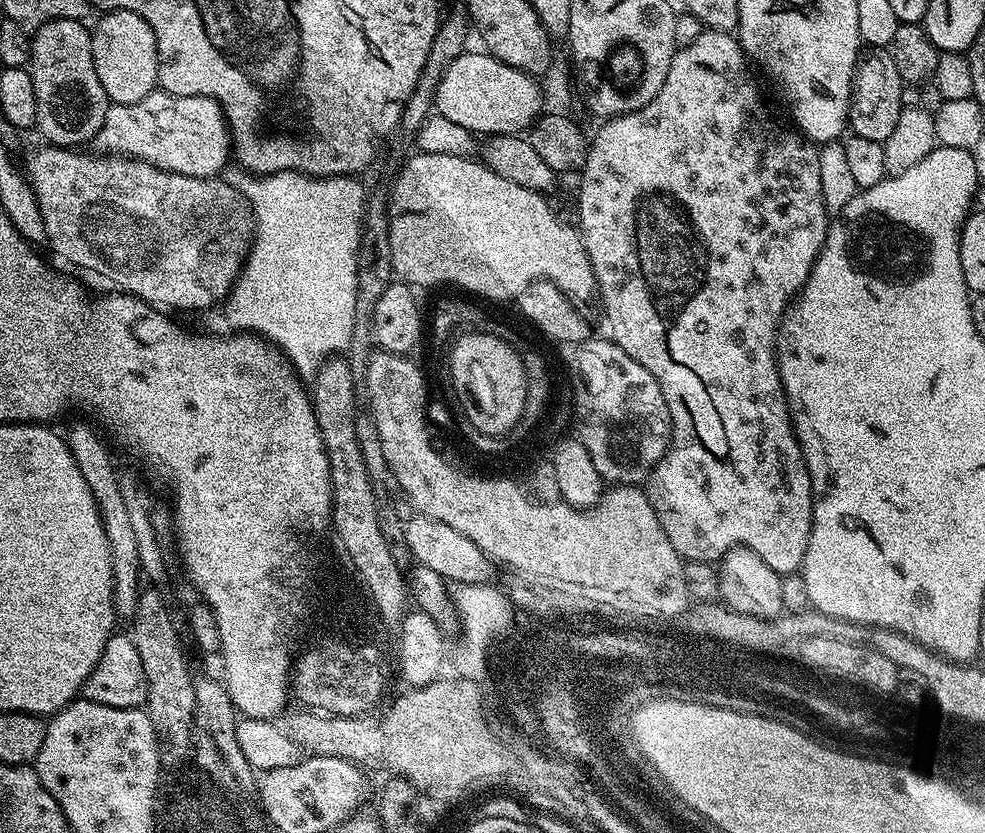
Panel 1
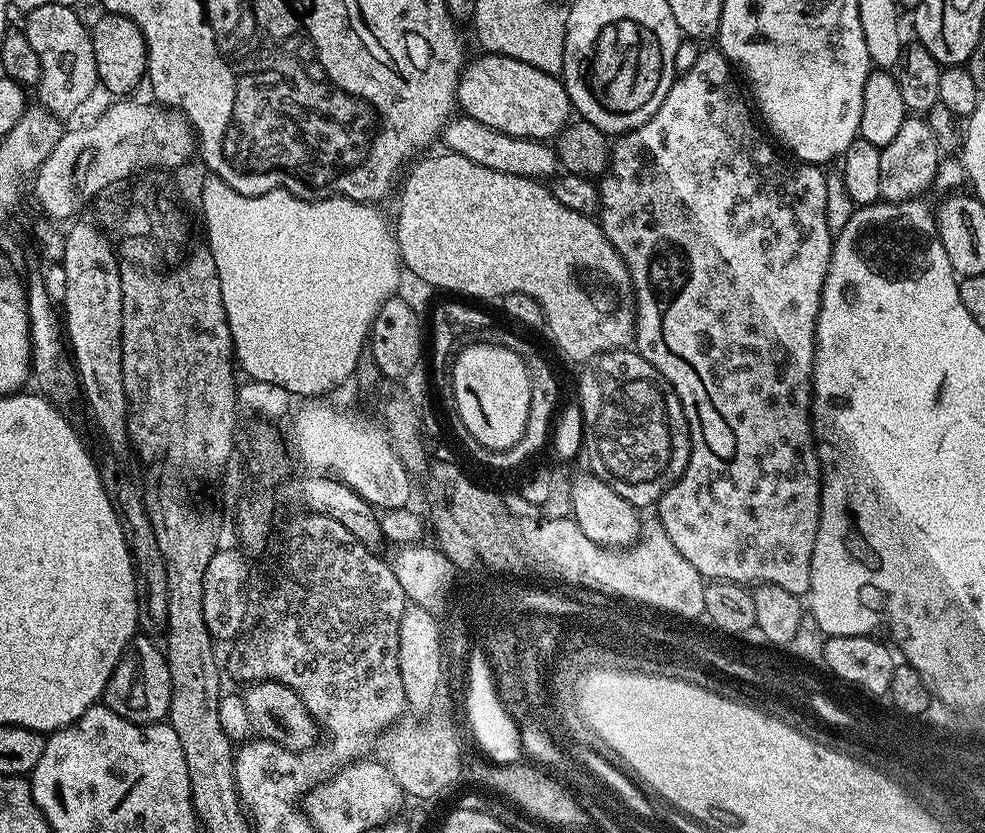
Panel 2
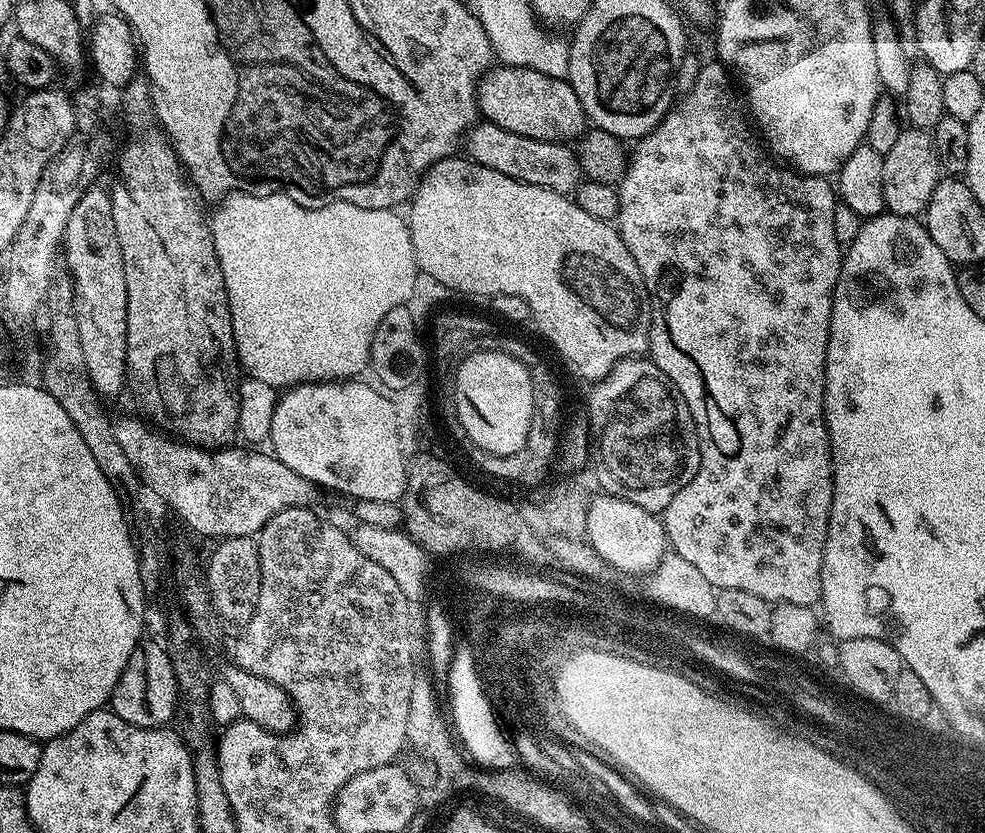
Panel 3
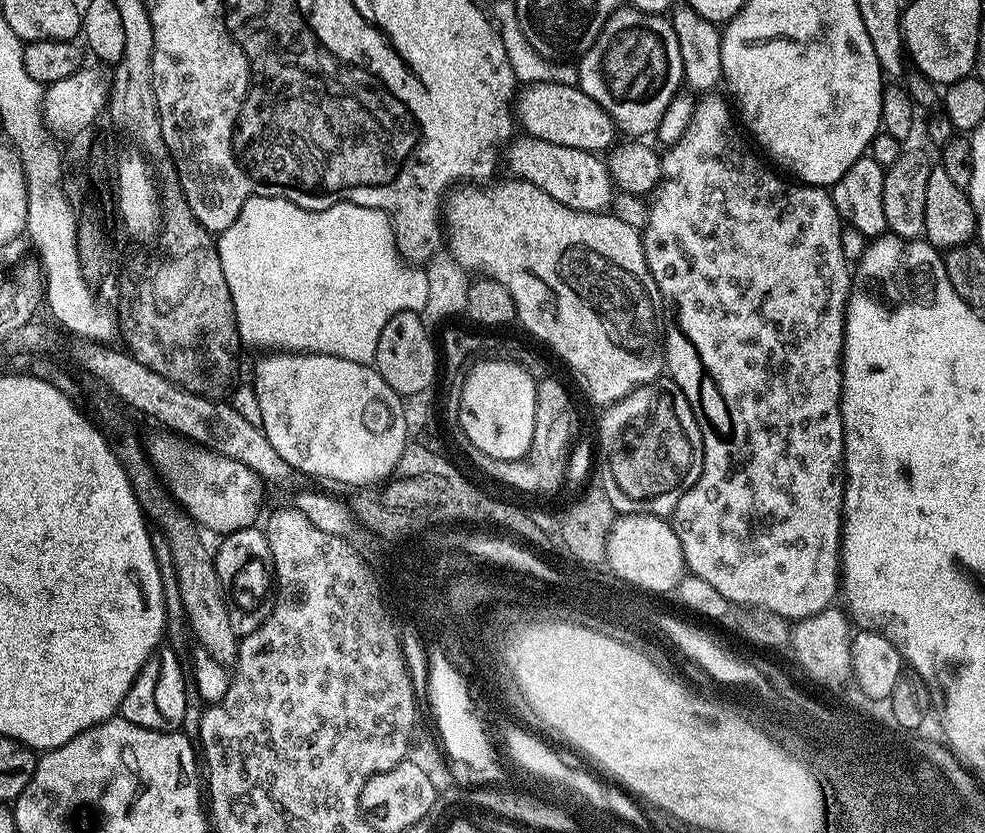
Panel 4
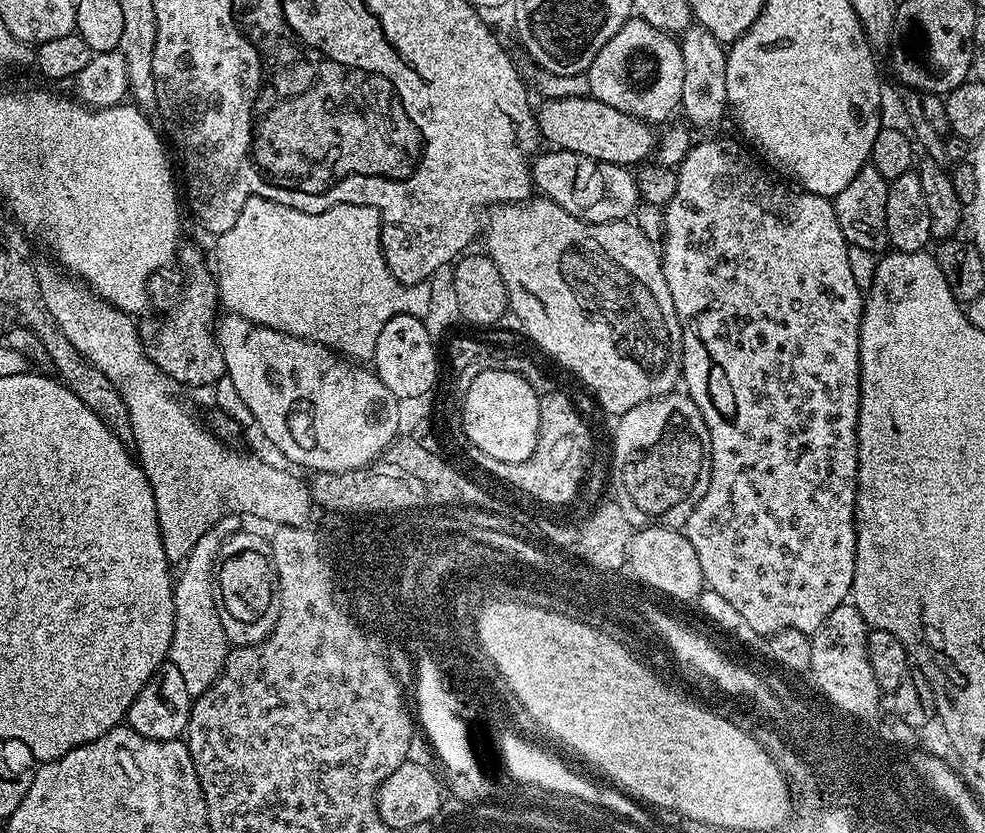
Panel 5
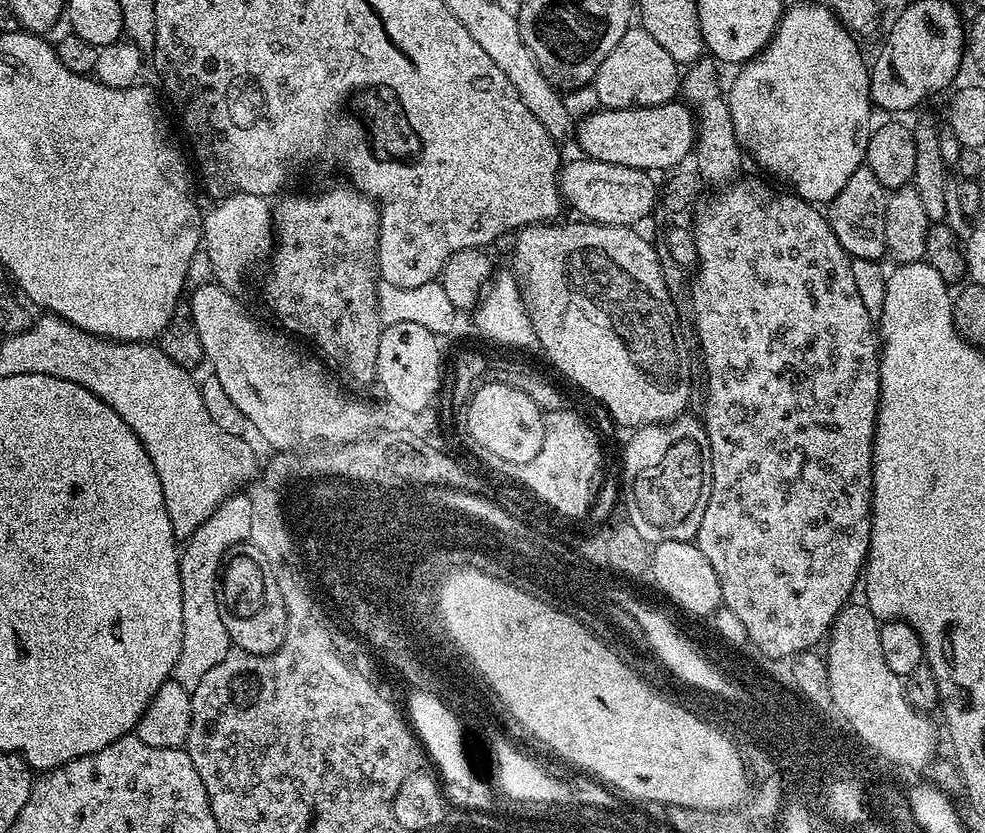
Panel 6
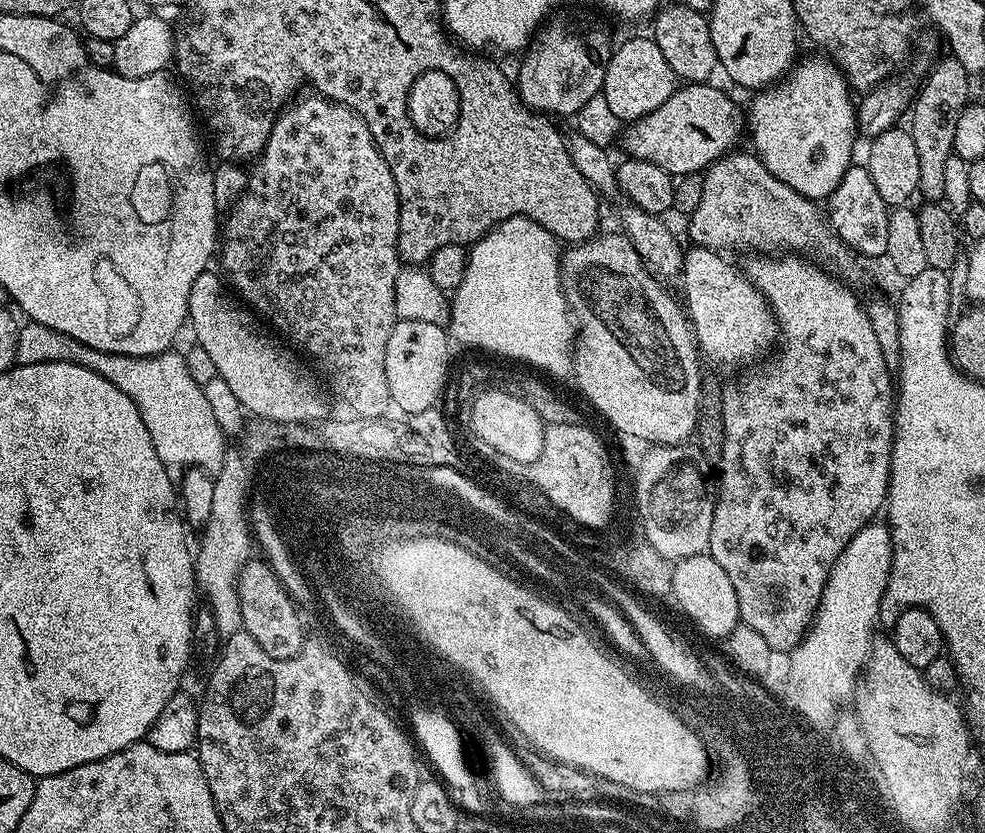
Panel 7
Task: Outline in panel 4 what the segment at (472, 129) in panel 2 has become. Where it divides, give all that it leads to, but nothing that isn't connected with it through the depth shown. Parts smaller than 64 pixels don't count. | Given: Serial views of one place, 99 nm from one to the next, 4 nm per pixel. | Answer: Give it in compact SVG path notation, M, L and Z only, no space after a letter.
M527 134L519 135L513 135L507 141L508 149L504 152L504 160L512 171L509 173L515 179L530 182L538 186L538 190L546 190L546 194L562 202L562 206L570 206L579 212L603 213L609 207L614 185L611 173L599 155L570 146L558 146L554 142L542 142Z

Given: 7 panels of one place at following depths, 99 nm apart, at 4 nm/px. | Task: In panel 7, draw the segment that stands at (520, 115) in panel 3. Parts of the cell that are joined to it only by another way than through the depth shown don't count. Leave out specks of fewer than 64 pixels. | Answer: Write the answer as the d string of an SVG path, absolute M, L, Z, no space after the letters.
M715 83L684 84L677 87L658 110L646 114L641 120L633 120L623 129L622 142L629 157L633 160L654 162L654 166L662 166L673 178L691 176L703 173L711 164L721 160L737 147L740 135L746 132L746 116L726 93L720 88L715 88Z

